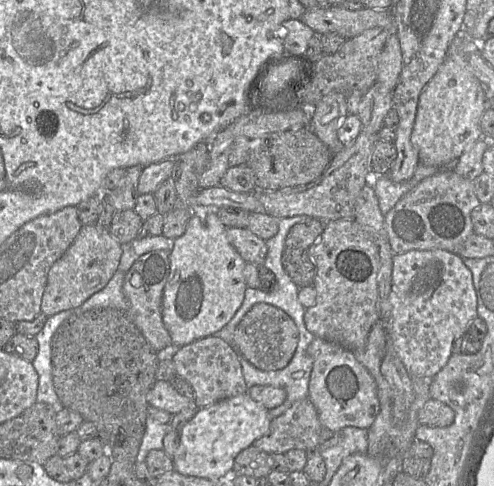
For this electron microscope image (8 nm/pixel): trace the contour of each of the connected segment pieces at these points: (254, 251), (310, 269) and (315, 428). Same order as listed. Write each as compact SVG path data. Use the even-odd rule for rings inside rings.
M228 227L226 233L232 246L246 263L264 265L268 252L265 240L254 235L248 228Z
M286 247L282 254L282 264L299 288L314 284L316 267L308 250Z
M305 398L272 418L268 432L252 445L268 454L286 453L291 449L307 451L320 444L322 428L315 406Z

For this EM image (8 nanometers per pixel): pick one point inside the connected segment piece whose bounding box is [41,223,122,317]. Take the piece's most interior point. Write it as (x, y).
(86, 267)

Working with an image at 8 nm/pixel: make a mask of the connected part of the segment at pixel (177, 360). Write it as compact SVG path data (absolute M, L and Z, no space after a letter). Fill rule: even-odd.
M209 336L182 346L172 361L176 376L183 378L192 386L194 403L198 408L243 394L248 389L236 351L220 337Z

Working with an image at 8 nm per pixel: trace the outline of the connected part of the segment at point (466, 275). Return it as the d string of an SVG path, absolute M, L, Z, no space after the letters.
M443 249L409 250L394 254L389 301L392 310L385 323L387 343L410 376L432 378L438 373L452 354L453 341L463 336L470 322L478 316L471 271L458 254Z

